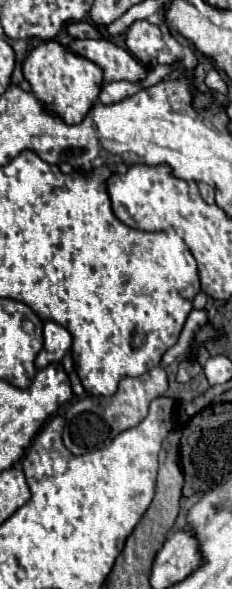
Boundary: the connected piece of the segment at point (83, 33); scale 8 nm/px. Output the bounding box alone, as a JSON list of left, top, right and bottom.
[67,21,101,39]

